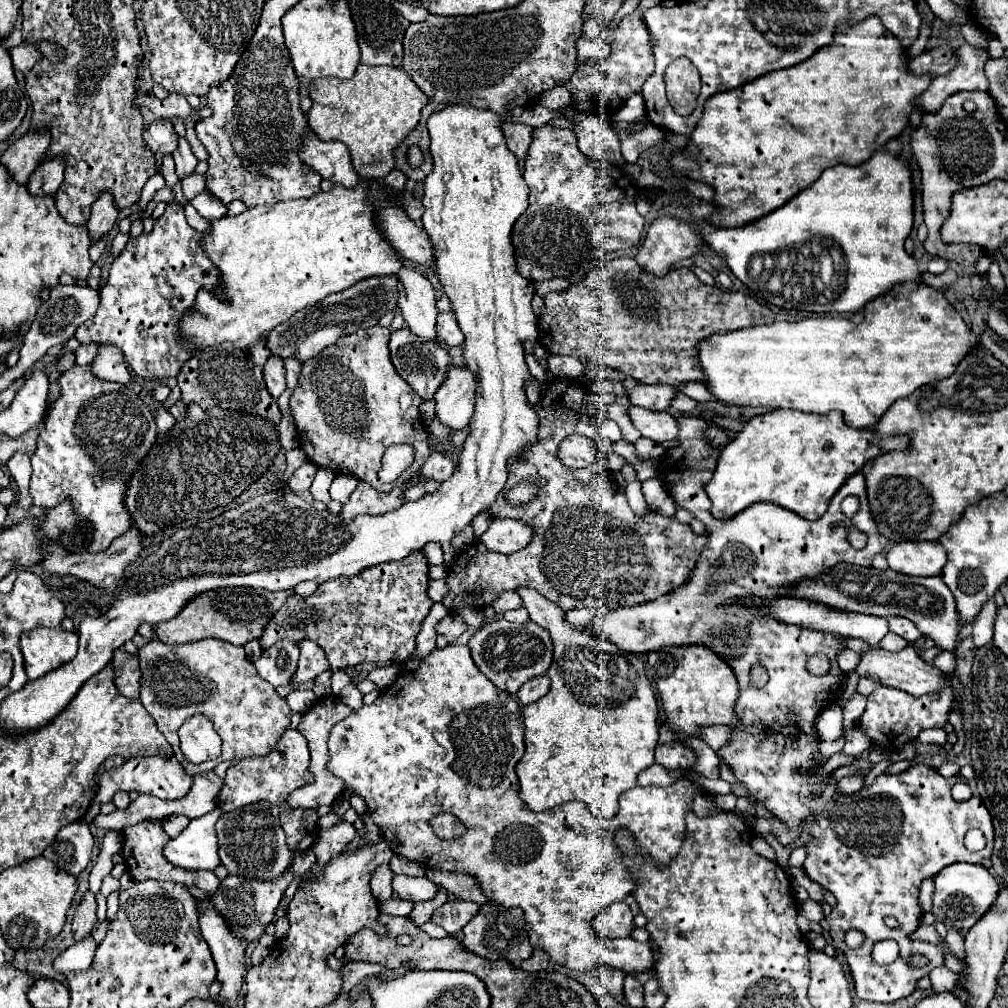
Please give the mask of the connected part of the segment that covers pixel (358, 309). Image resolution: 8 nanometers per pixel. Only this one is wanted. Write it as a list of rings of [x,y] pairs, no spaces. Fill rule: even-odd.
[[[373,276],[357,282],[353,288],[337,294],[329,294],[329,298],[317,302],[317,306],[307,306],[293,314],[293,318],[285,320],[273,332],[267,334],[267,350],[275,358],[297,358],[305,364],[309,358],[315,358],[325,346],[331,346],[339,336],[353,334],[357,330],[367,330],[379,322],[379,318],[397,306],[397,278],[395,276]],[[349,300],[355,310],[349,310]]]

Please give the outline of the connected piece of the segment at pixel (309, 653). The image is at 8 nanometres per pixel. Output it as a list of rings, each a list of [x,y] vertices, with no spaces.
[[[301,640],[299,642],[299,652],[301,652],[299,668],[297,668],[295,676],[293,676],[293,684],[313,680],[323,670],[329,670],[329,662],[325,658],[325,652],[313,640]]]

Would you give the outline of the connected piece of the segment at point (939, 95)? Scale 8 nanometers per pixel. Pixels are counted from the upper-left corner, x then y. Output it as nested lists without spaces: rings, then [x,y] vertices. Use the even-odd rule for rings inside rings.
[[[963,44],[957,48],[959,64],[953,68],[953,72],[945,76],[933,78],[931,86],[917,98],[917,106],[923,108],[923,112],[935,112],[943,106],[943,102],[961,90],[987,90],[987,78],[985,78],[985,62],[991,58],[987,50],[977,50],[975,46]]]

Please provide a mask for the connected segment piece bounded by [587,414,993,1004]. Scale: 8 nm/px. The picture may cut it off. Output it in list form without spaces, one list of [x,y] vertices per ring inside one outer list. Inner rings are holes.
[[[681,414],[677,424],[677,446],[671,446],[659,460],[659,474],[675,504],[689,510],[693,518],[705,524],[709,540],[691,578],[681,588],[675,588],[653,602],[601,614],[593,618],[593,624],[587,626],[587,630],[631,654],[661,650],[665,646],[705,644],[727,660],[739,680],[735,712],[741,718],[741,726],[733,730],[731,742],[719,750],[719,756],[731,766],[735,778],[745,782],[751,796],[777,814],[789,830],[805,826],[815,816],[809,830],[811,838],[807,842],[803,870],[813,882],[821,884],[837,898],[835,910],[827,916],[829,934],[833,946],[845,954],[855,982],[855,994],[869,1002],[889,1004],[901,1000],[917,988],[919,978],[943,964],[943,950],[939,946],[909,938],[921,922],[917,900],[919,886],[925,878],[935,876],[949,864],[979,864],[983,858],[991,856],[993,822],[989,812],[977,794],[975,780],[967,780],[973,796],[967,802],[957,802],[951,796],[951,788],[955,782],[965,782],[965,778],[959,774],[943,778],[937,770],[925,764],[911,766],[895,776],[881,774],[873,786],[861,788],[851,796],[839,794],[835,784],[825,782],[829,776],[811,776],[805,768],[815,766],[813,754],[817,752],[819,742],[815,730],[817,716],[837,700],[839,686],[845,680],[845,672],[841,672],[835,662],[837,652],[843,648],[837,642],[841,636],[781,624],[739,602],[739,596],[783,596],[781,588],[787,588],[801,578],[813,578],[837,562],[871,566],[873,556],[887,548],[887,538],[877,534],[865,498],[865,476],[861,472],[849,476],[841,490],[831,498],[829,510],[817,522],[781,510],[781,506],[773,506],[771,502],[757,502],[733,518],[719,520],[711,514],[711,502],[703,486],[711,480],[725,444],[713,446],[707,440],[707,430],[715,424],[705,418]],[[849,494],[859,496],[861,500],[861,508],[853,518],[847,518],[839,508]],[[849,528],[867,534],[869,540],[863,550],[855,550],[849,544]],[[817,652],[829,656],[833,662],[833,670],[825,676],[815,676],[807,670],[807,660]],[[753,664],[761,664],[769,672],[769,682],[763,688],[749,686],[749,668]],[[971,828],[979,828],[987,838],[987,846],[981,852],[969,852],[963,846],[963,838]],[[887,916],[893,916],[899,926],[885,926],[883,920]],[[851,928],[865,934],[865,944],[857,950],[849,948],[843,940],[845,932]],[[887,938],[899,944],[899,958],[889,966],[877,966],[871,960],[873,944]],[[915,954],[925,956],[929,962],[921,968],[913,968],[911,956]]]

